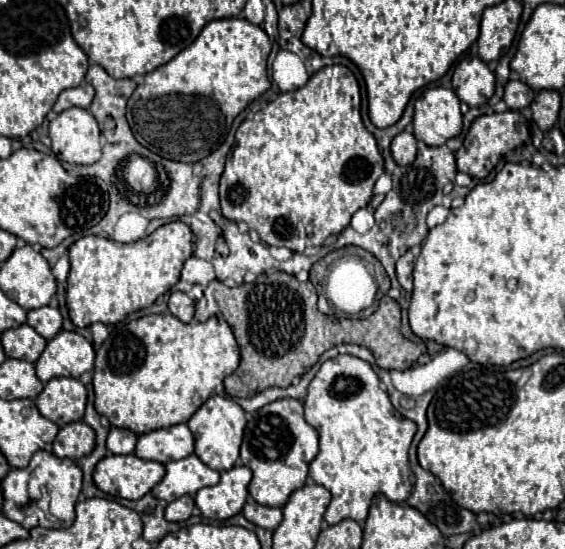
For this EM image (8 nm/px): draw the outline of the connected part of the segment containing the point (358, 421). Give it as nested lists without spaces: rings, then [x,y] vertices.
[[[339,354],[337,358],[327,360],[309,384],[305,398],[305,420],[319,432],[319,454],[309,464],[309,476],[333,494],[325,512],[327,524],[339,524],[345,518],[365,522],[369,502],[375,494],[385,494],[391,502],[405,502],[411,496],[403,478],[403,470],[409,468],[407,452],[417,432],[417,424],[393,408],[387,392],[381,388],[379,376],[369,362],[349,354]]]

